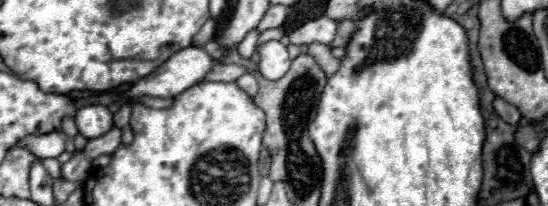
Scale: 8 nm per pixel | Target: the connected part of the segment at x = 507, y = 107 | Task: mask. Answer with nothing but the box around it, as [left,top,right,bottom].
[494,98,520,124]

